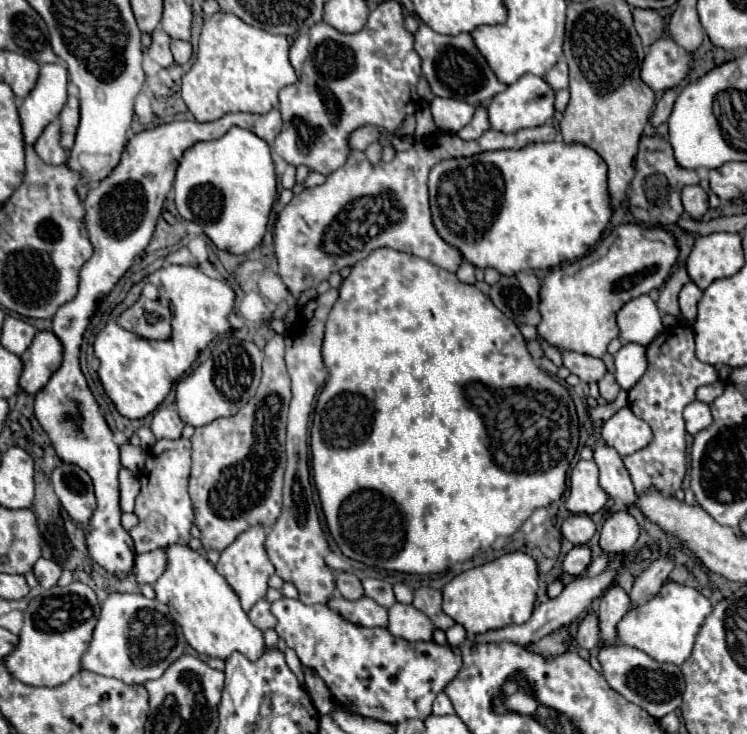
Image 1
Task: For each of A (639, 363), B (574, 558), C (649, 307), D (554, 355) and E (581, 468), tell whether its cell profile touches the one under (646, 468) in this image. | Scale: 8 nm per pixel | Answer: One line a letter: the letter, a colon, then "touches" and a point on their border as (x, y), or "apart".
A: touches (644, 371)
B: apart
C: touches (656, 337)
D: apart
E: apart

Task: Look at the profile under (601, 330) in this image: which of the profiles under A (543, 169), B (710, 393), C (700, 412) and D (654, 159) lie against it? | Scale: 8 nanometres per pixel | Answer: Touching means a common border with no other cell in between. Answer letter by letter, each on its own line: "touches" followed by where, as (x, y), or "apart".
A: touches (574, 259)
B: apart
C: apart
D: touches (651, 227)

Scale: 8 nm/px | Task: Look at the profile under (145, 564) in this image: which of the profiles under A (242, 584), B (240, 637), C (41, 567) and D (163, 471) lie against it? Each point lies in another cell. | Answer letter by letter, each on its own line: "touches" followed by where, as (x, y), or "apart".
A: apart
B: touches (164, 568)
C: apart
D: touches (150, 550)

